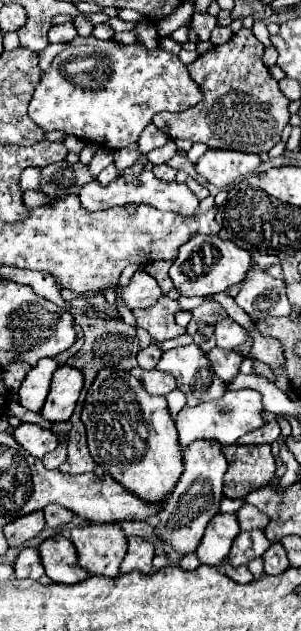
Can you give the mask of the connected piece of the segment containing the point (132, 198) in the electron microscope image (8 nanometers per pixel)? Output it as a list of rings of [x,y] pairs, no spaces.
[[[145,170],[141,174],[123,174],[115,180],[111,180],[107,186],[101,186],[97,180],[93,180],[81,188],[79,198],[81,198],[83,208],[91,210],[91,212],[105,210],[111,206],[125,206],[125,204],[149,204],[159,210],[171,210],[171,212],[177,212],[183,216],[191,216],[195,212],[195,208],[199,206],[197,196],[185,184],[161,182],[155,178],[155,174],[151,170]]]

